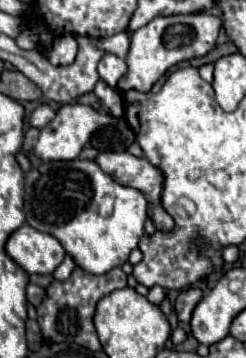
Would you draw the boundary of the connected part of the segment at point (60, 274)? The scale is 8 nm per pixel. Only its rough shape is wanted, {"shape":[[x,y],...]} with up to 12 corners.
{"shape":[[70,256],[54,270],[56,280],[68,280],[76,268]]}

